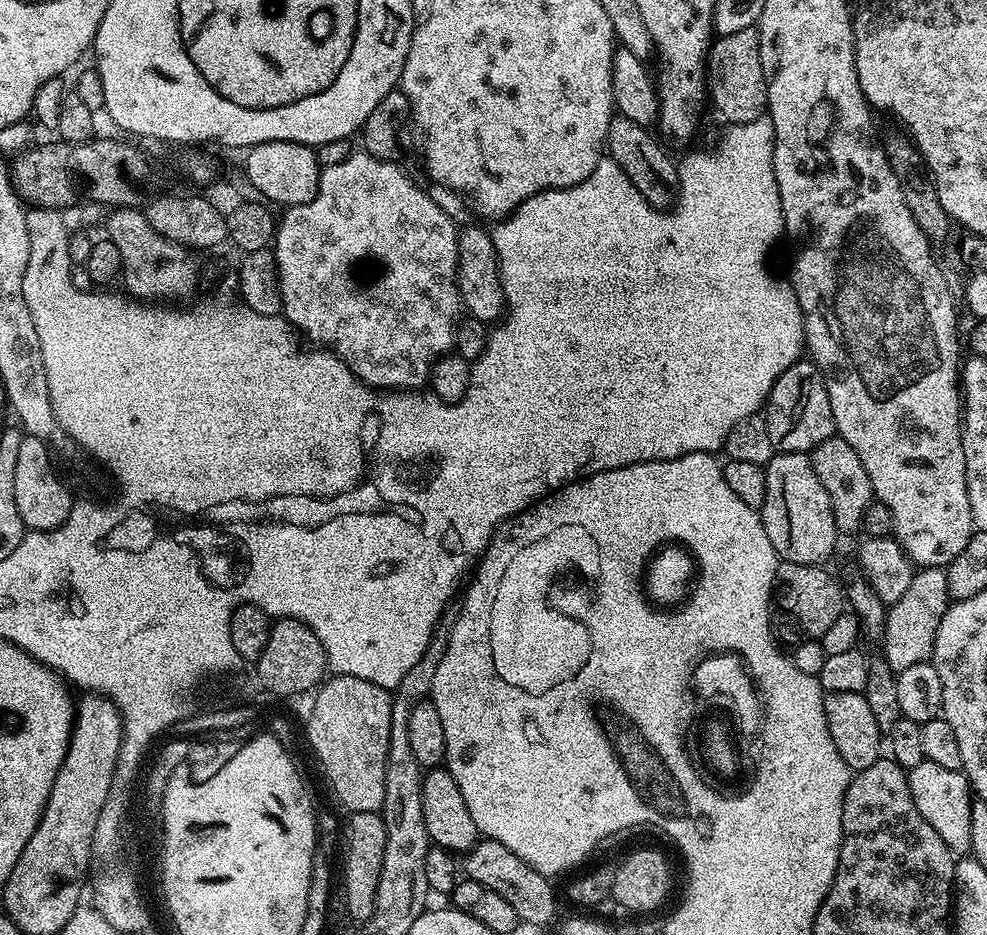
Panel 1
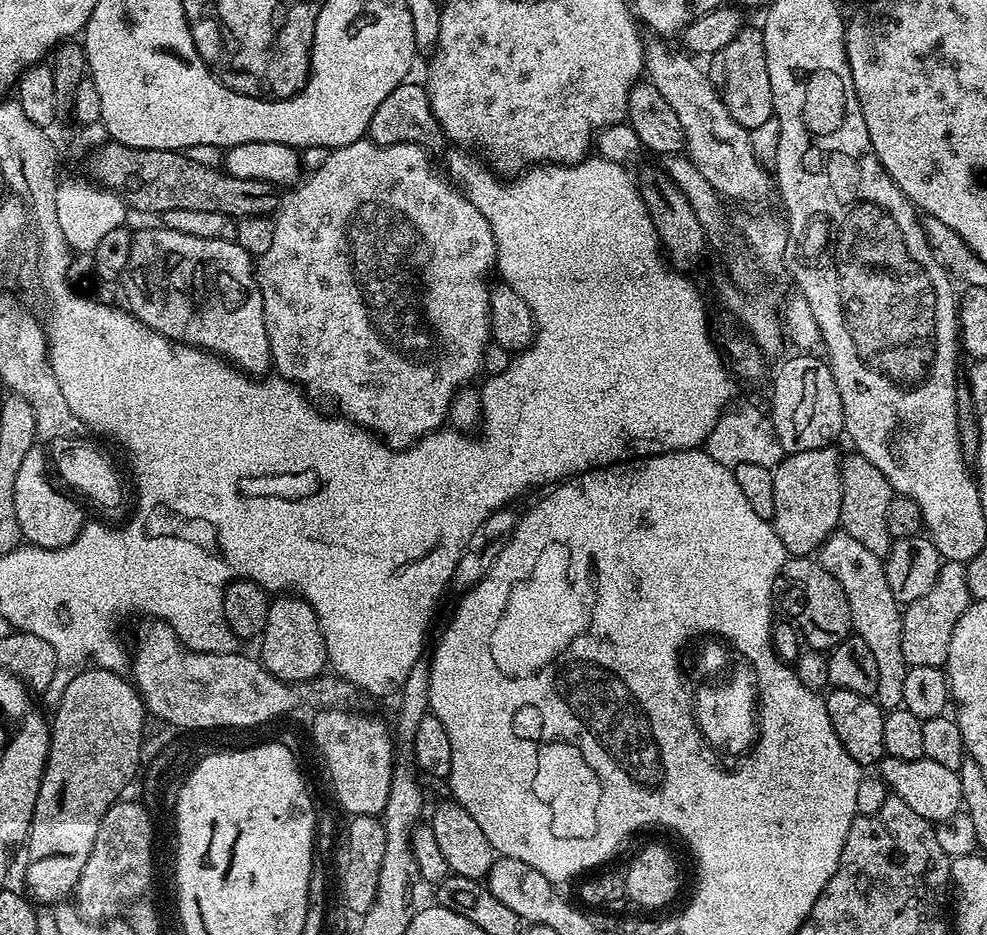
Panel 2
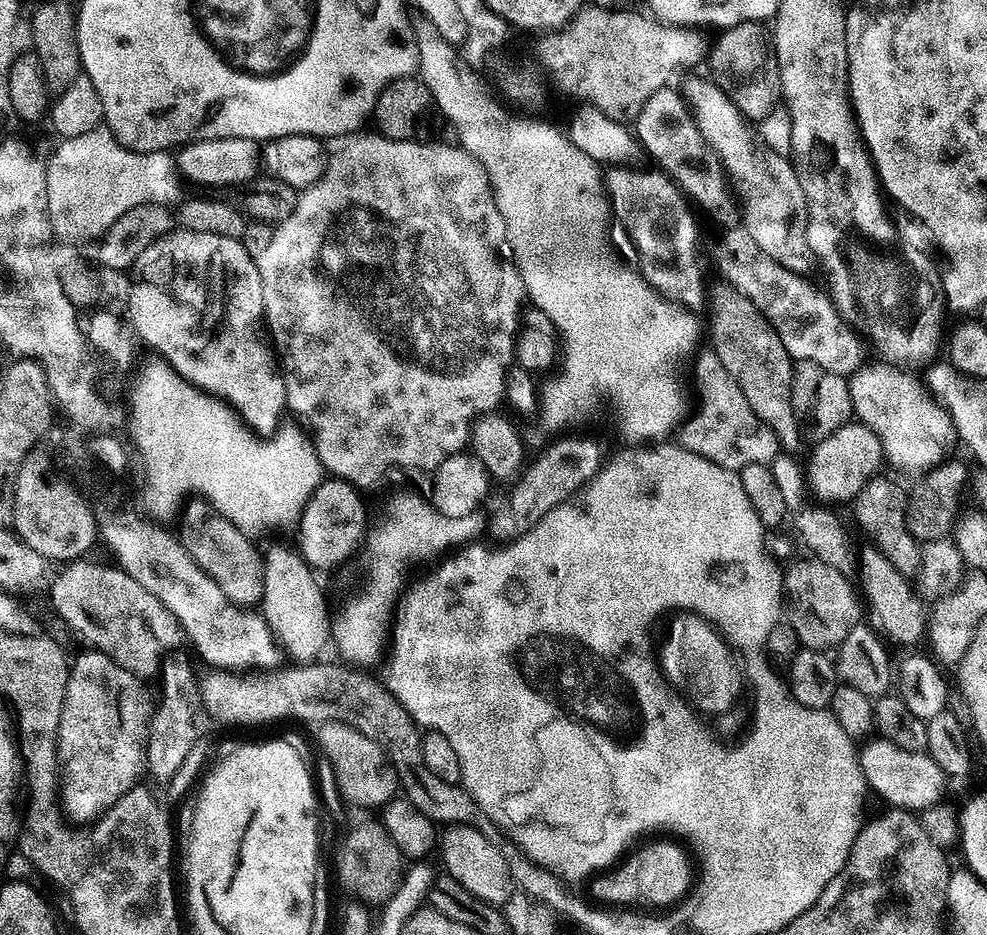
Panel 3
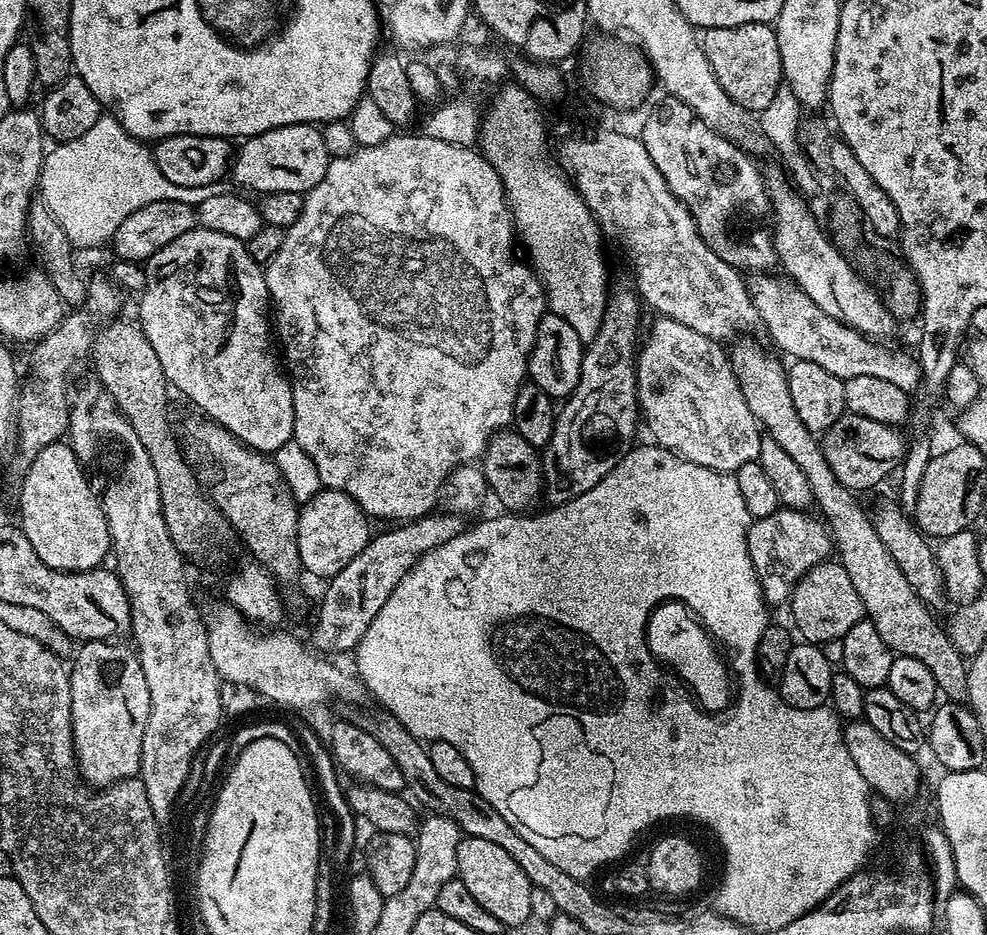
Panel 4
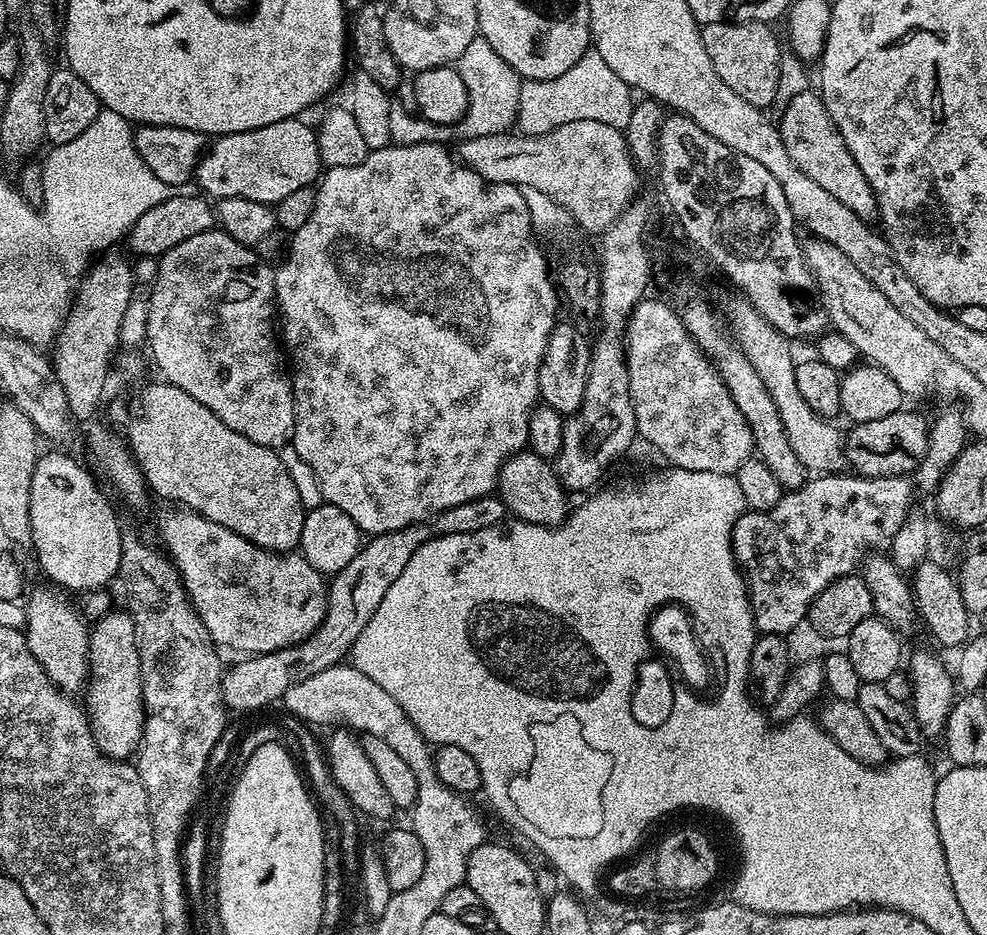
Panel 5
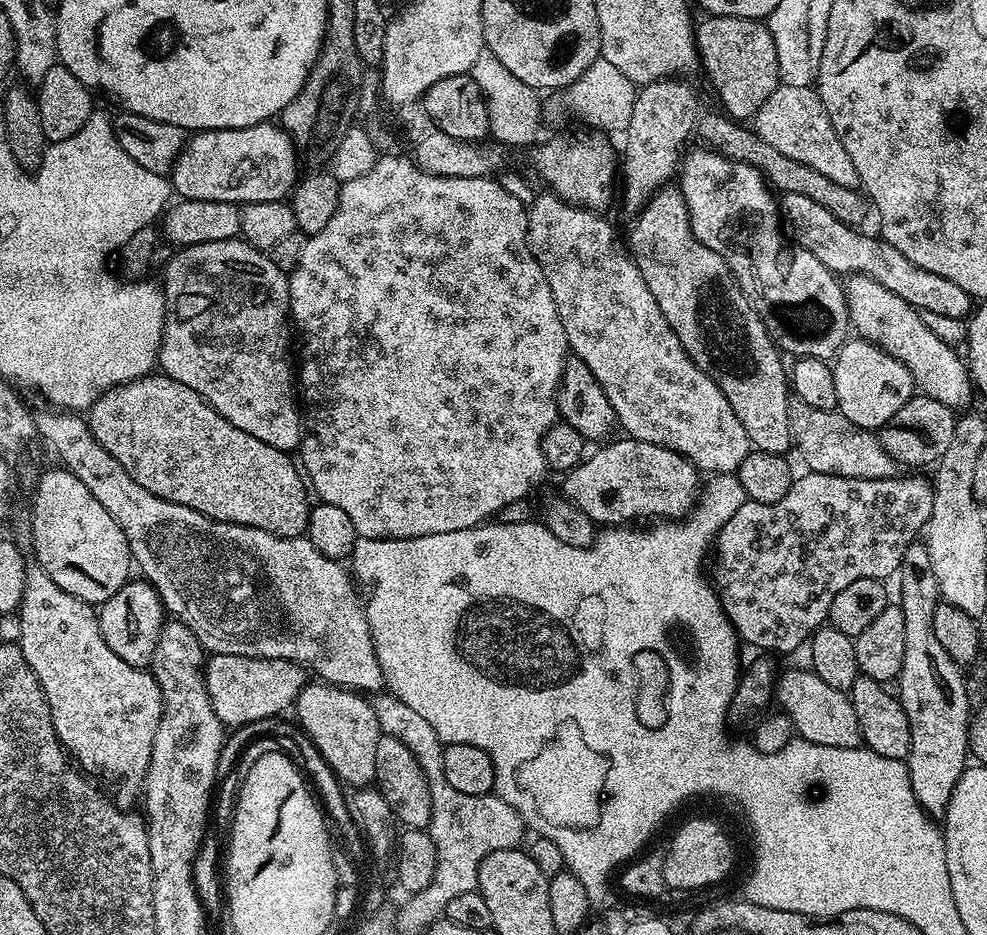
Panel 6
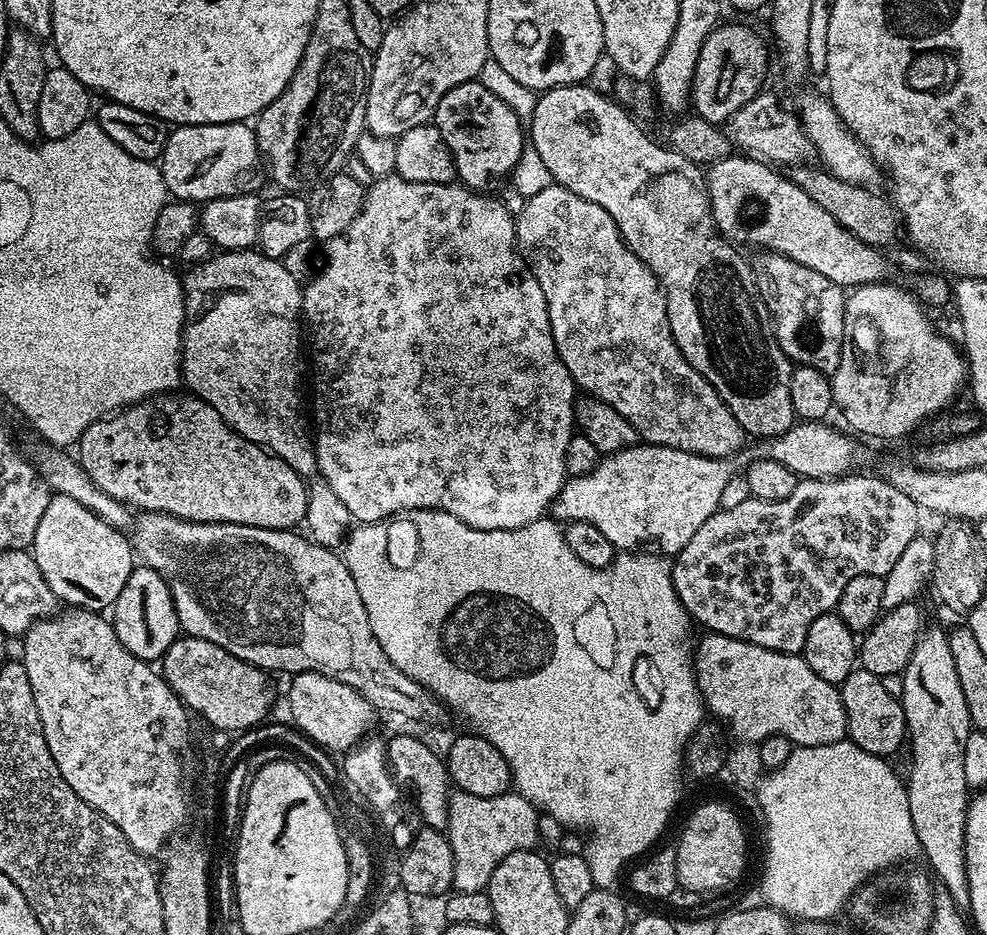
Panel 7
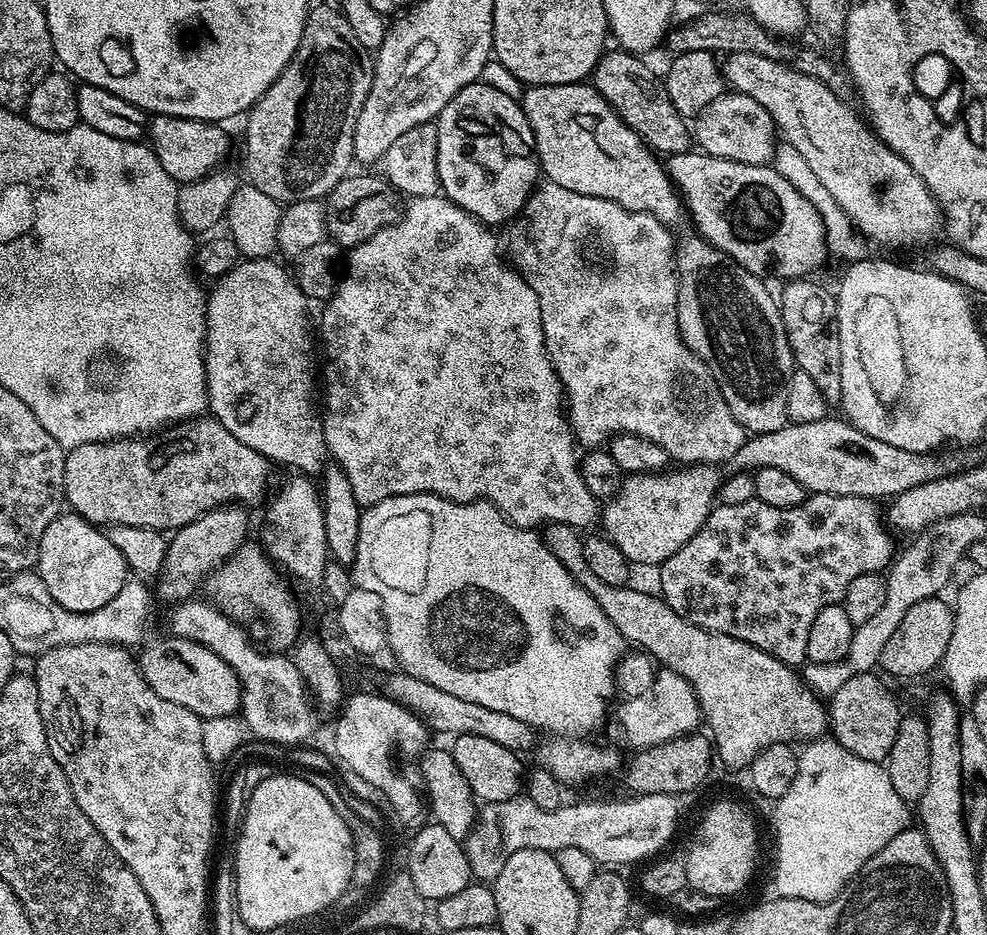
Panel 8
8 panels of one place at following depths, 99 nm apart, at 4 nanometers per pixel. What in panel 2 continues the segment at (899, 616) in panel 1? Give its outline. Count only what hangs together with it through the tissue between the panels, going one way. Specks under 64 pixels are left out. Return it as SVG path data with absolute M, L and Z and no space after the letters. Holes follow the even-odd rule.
M944 560L934 587L926 594L922 594L922 598L918 598L903 609L902 658L904 661L914 668L918 666L944 668L948 663L950 634L954 634L954 626L958 618L962 618L969 603L965 565L953 560Z

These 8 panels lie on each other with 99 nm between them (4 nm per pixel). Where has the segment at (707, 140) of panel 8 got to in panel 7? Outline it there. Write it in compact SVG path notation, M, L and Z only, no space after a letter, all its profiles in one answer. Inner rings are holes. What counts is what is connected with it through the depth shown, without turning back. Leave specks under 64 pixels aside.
M761 91L726 122L729 140L739 151L776 166L807 163L815 157L815 148L805 135L799 117L778 106L777 96L768 91Z

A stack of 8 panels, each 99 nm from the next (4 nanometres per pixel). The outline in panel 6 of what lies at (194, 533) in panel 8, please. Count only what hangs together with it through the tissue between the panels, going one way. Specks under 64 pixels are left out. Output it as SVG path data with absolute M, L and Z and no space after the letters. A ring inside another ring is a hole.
M143 578L133 579L123 584L118 594L114 594L105 604L99 605L98 615L106 646L110 646L110 650L114 650L122 662L130 662L130 666L135 668L147 669L152 663L158 638L166 623L164 604L155 588Z

